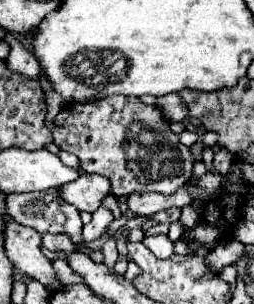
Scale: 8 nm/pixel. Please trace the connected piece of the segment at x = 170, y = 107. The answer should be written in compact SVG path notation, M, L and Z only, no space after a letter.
M167 94L157 98L157 106L161 108L163 116L169 122L183 122L187 116L187 106L183 104L183 100L177 94Z

